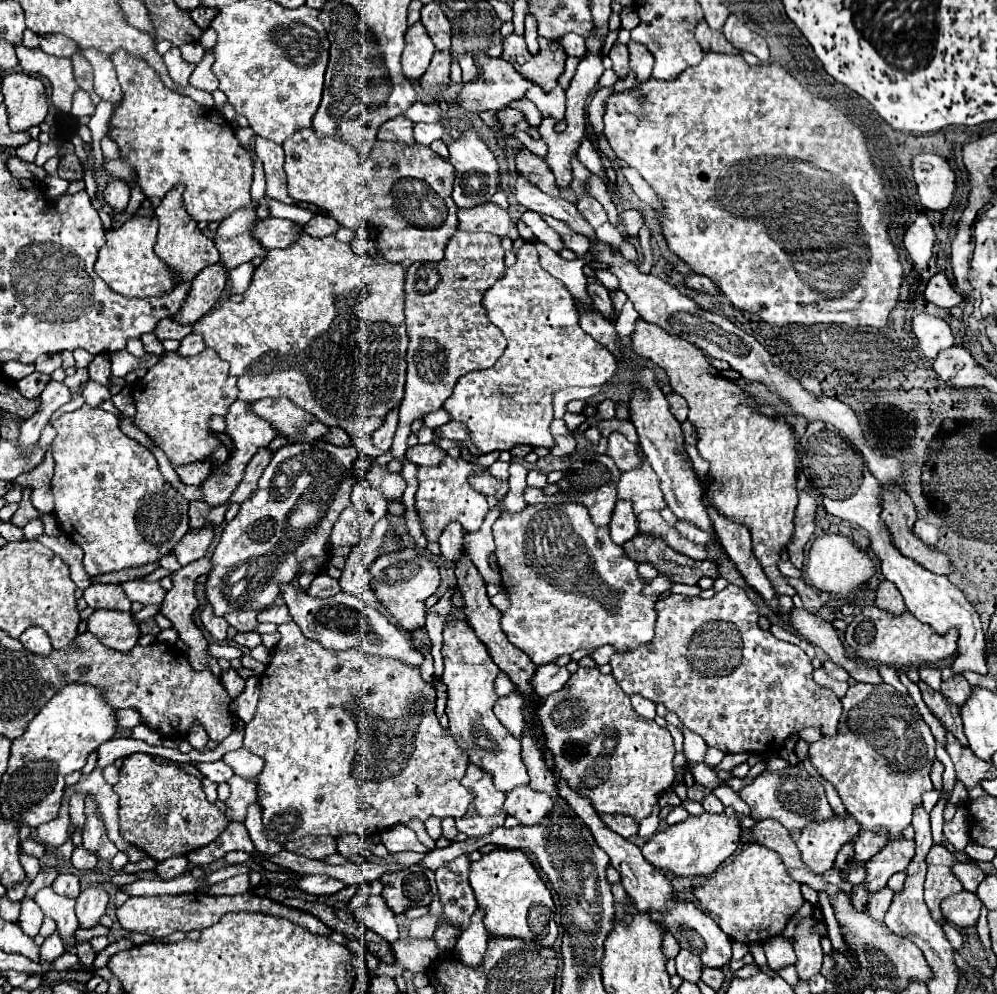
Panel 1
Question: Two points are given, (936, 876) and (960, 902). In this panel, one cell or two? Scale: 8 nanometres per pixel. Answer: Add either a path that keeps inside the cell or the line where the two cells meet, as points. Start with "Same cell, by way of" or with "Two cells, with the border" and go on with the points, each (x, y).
Two cells, with the border (943, 917), (940, 908), (942, 900), (945, 899), (945, 897), (950, 897), (951, 895), (954, 895), (955, 893), (960, 893), (964, 888)

